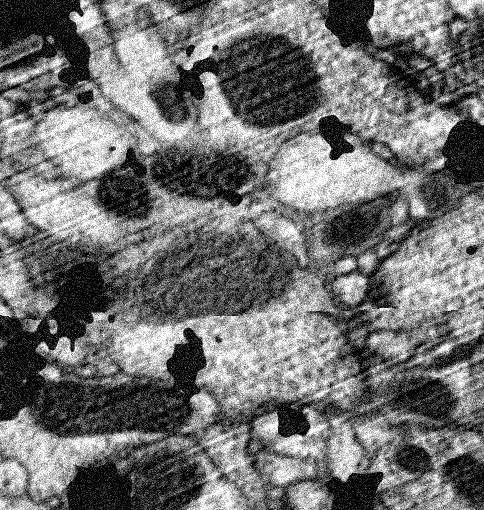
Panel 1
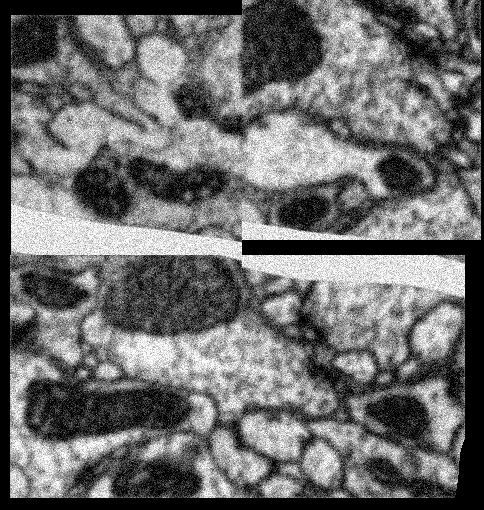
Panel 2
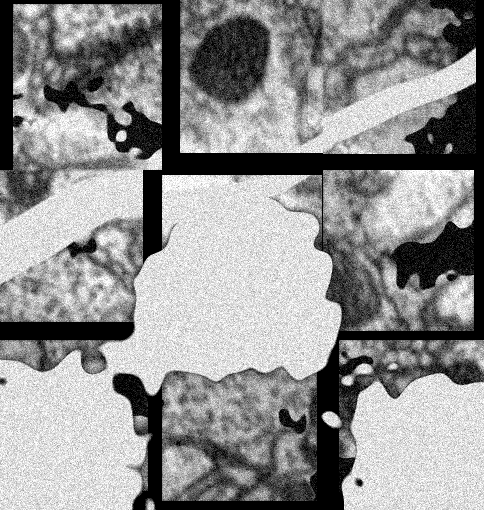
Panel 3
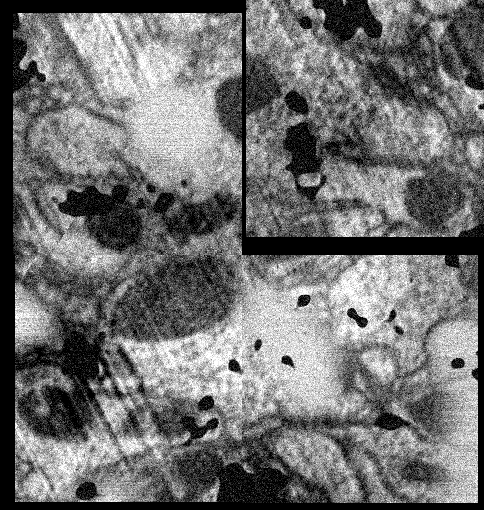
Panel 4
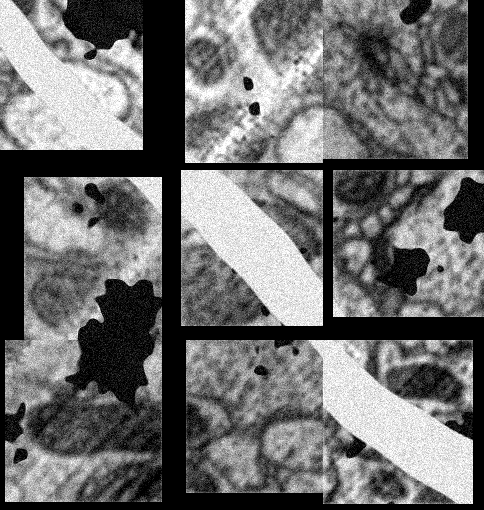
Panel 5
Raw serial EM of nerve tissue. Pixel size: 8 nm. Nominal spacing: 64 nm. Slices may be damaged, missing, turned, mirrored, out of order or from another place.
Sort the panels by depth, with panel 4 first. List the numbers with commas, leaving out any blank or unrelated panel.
4, 3, 2, 1, 5

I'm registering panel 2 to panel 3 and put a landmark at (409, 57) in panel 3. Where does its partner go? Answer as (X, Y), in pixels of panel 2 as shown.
(84, 104)

